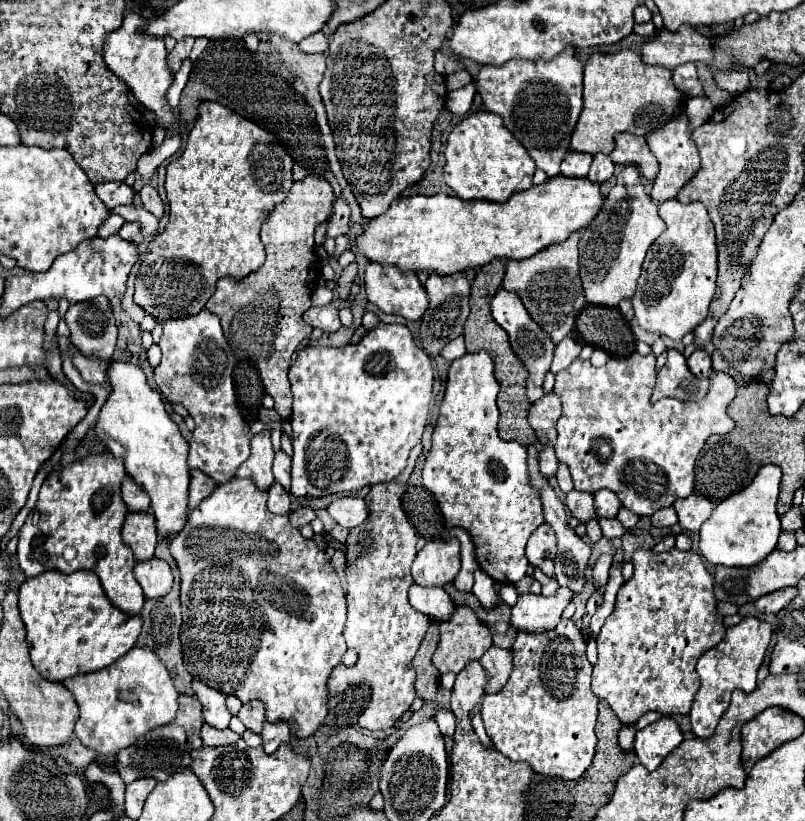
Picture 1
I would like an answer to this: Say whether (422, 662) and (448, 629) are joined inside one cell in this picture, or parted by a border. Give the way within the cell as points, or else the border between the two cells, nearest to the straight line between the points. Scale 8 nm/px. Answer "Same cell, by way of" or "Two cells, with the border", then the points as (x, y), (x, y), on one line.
Two cells, with the border (435, 624), (438, 626), (439, 643), (437, 644), (432, 661), (440, 675)

